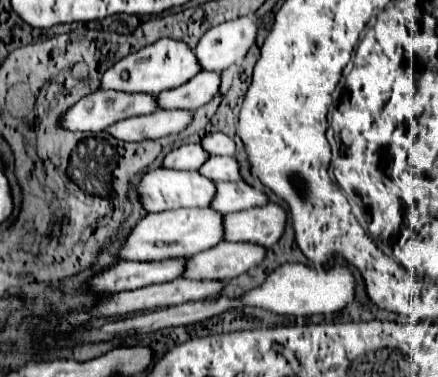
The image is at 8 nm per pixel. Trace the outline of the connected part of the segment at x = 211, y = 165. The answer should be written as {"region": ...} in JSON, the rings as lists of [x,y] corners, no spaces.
{"region":[[[210,157],[200,169],[200,175],[208,177],[210,181],[238,181],[240,173],[238,173],[238,163],[234,157]]]}

